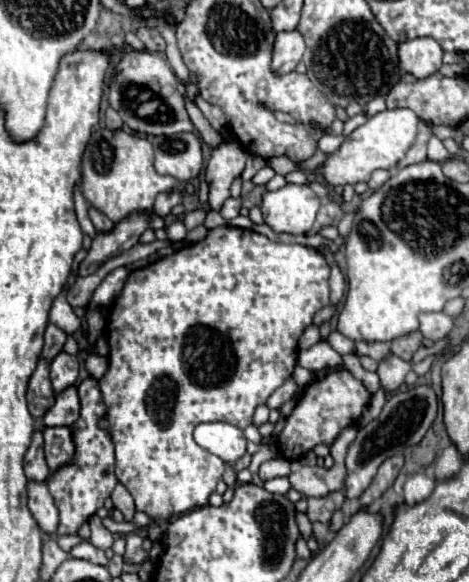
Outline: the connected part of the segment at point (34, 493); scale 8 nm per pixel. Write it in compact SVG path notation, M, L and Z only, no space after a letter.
M29 482L27 486L29 490L29 510L33 514L33 518L37 520L41 532L47 534L55 534L57 532L57 522L59 522L59 514L55 508L55 502L47 490L45 482Z

